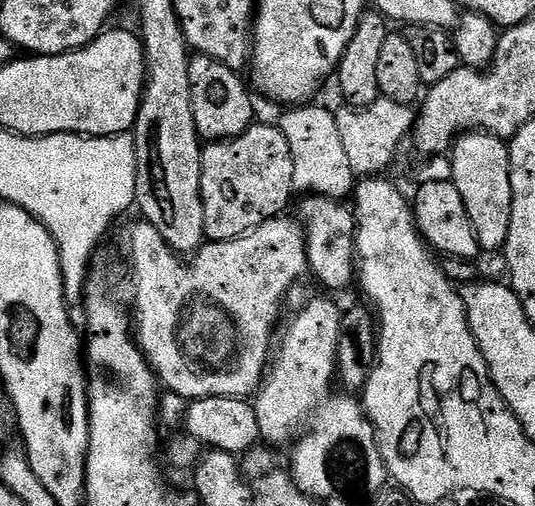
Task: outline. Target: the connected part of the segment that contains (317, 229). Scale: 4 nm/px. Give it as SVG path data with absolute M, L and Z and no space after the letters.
M306 195L301 204L300 223L305 230L309 272L333 292L354 287L357 275L357 218L340 199Z

